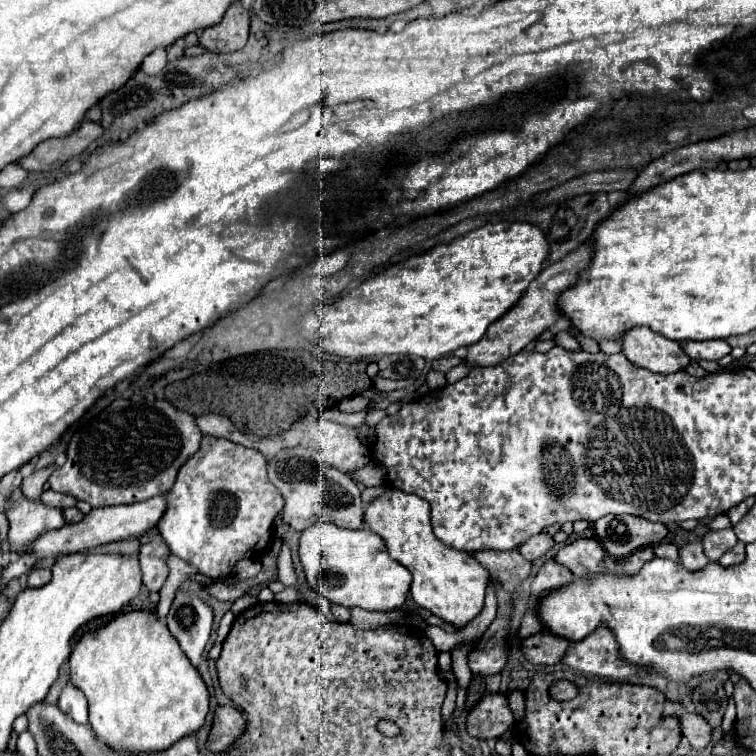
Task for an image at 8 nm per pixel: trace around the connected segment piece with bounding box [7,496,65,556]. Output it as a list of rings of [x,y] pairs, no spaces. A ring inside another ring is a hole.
[[[21,496],[19,500],[7,498],[7,518],[9,518],[9,542],[21,556],[23,548],[31,544],[41,532],[61,528],[65,524],[63,510],[43,504],[39,498],[31,500]]]

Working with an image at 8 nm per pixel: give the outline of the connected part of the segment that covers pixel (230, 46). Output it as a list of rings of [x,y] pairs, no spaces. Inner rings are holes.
[[[235,2],[229,6],[219,24],[199,32],[199,44],[207,52],[233,52],[245,46],[247,36],[249,36],[249,12],[241,6],[241,2]],[[217,40],[225,40],[223,50],[215,48]]]

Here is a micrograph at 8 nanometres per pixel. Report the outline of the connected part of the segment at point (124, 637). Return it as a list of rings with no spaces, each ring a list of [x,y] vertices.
[[[131,610],[127,614],[119,614],[103,628],[81,636],[69,658],[69,672],[71,682],[81,688],[89,702],[89,724],[93,732],[99,740],[117,750],[165,750],[179,738],[201,728],[209,712],[209,692],[197,668],[189,662],[189,658],[185,658],[185,652],[169,632],[167,624],[149,610]]]

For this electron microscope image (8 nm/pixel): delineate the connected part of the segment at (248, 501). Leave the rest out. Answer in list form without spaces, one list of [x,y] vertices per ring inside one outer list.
[[[203,436],[201,448],[181,466],[181,472],[165,498],[167,508],[157,524],[159,534],[175,556],[187,560],[201,574],[211,578],[227,578],[239,560],[249,558],[255,552],[259,540],[265,540],[267,544],[267,540],[271,540],[273,520],[283,508],[283,496],[267,478],[267,460],[263,454],[215,436]]]

